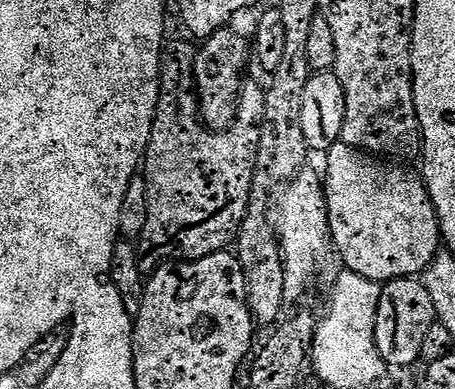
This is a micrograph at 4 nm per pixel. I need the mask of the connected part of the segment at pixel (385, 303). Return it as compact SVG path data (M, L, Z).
M419 278L388 280L382 285L382 290L375 319L375 345L384 365L391 369L419 364L425 336L429 328L437 321L431 291Z

